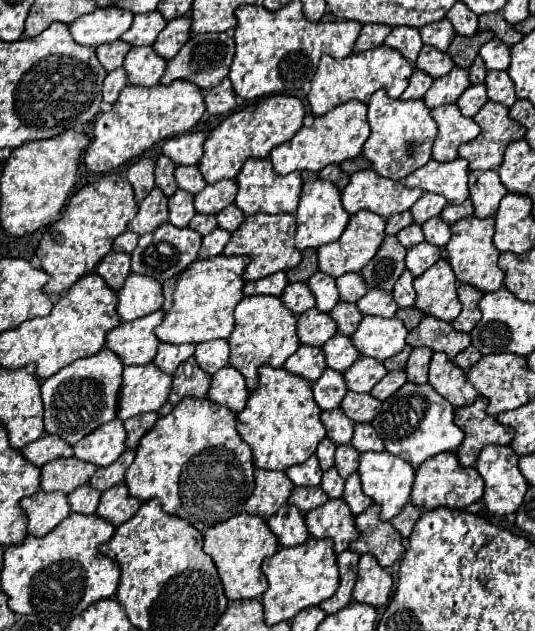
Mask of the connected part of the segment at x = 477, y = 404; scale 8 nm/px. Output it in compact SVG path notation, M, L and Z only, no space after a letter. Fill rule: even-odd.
M478 397L472 405L460 407L454 411L454 423L464 431L464 441L458 447L458 463L462 467L472 467L478 459L478 453L486 445L510 445L514 431L496 421L496 417L488 415L486 409L488 399Z

